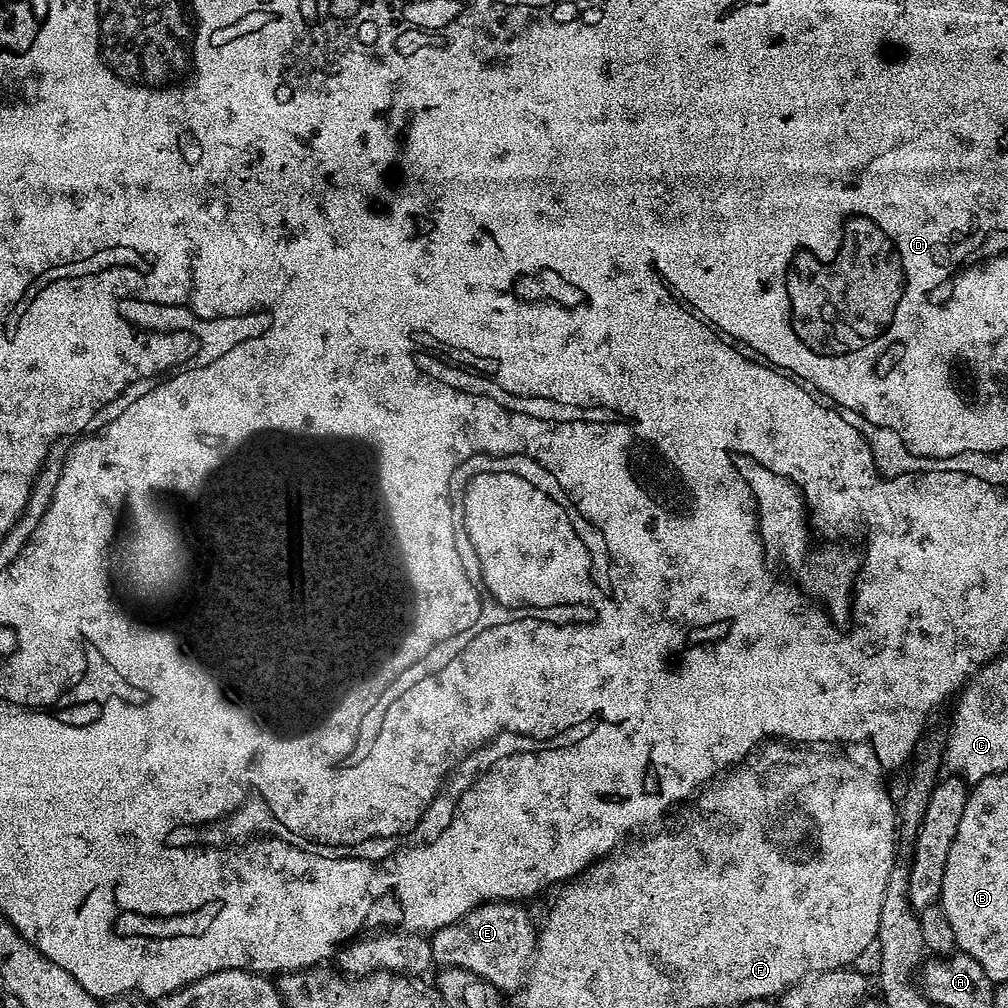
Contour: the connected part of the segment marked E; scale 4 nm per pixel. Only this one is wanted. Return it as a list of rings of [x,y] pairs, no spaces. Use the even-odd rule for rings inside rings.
[[[493,900],[491,904],[479,904],[474,910],[467,912],[458,922],[450,926],[442,926],[431,933],[432,958],[437,965],[450,968],[461,968],[473,972],[478,978],[490,982],[504,994],[512,994],[523,985],[532,957],[536,954],[537,925],[532,925],[523,903],[511,900]]]

